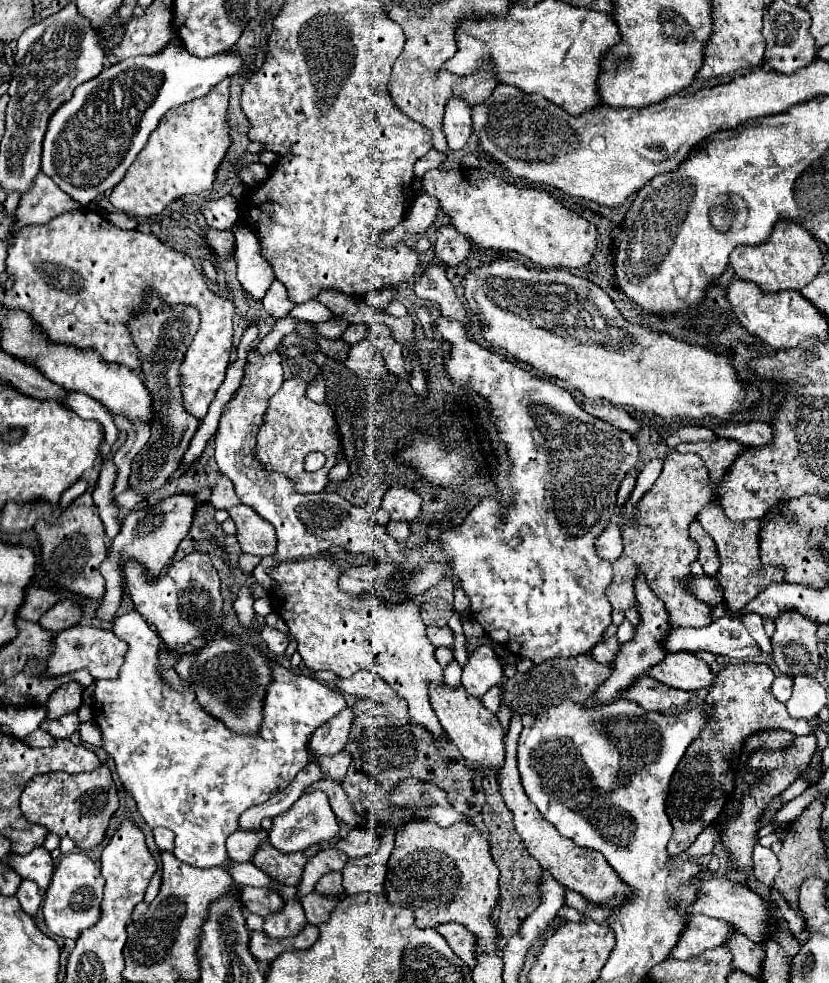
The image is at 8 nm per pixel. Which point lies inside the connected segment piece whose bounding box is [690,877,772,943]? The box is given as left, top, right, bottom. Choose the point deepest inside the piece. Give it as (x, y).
(717, 897)

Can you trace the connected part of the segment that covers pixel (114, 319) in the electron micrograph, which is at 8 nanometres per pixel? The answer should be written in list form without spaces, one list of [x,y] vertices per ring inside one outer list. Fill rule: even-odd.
[[[90,209],[62,213],[60,217],[54,217],[48,225],[24,227],[14,237],[12,243],[14,245],[8,249],[6,269],[16,277],[16,283],[4,295],[6,309],[10,311],[18,309],[28,313],[32,321],[40,325],[40,331],[46,337],[50,337],[50,341],[62,341],[62,345],[78,345],[78,349],[96,349],[104,361],[126,365],[136,373],[142,371],[142,359],[138,357],[138,349],[130,339],[128,323],[134,317],[146,313],[148,309],[146,295],[148,293],[156,295],[168,307],[194,305],[194,309],[198,309],[200,315],[200,329],[180,365],[182,405],[196,419],[202,419],[206,415],[206,409],[216,389],[220,387],[224,371],[230,363],[232,335],[234,335],[232,331],[234,303],[214,295],[208,289],[202,273],[194,267],[194,261],[186,253],[170,249],[168,245],[158,241],[152,233],[146,235],[136,229],[124,231]]]

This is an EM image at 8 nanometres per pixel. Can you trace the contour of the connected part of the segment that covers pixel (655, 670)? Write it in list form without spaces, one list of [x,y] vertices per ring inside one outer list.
[[[668,653],[662,663],[654,665],[648,675],[668,687],[682,691],[698,691],[714,679],[710,665],[692,653]]]

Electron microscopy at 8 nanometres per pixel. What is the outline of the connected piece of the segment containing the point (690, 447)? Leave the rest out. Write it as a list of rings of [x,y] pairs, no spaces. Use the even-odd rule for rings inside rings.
[[[718,439],[712,443],[680,443],[676,447],[676,451],[696,453],[698,457],[702,457],[702,461],[708,465],[710,481],[718,485],[722,481],[722,477],[726,475],[728,467],[738,459],[738,455],[742,451],[746,451],[746,447],[740,441]]]

